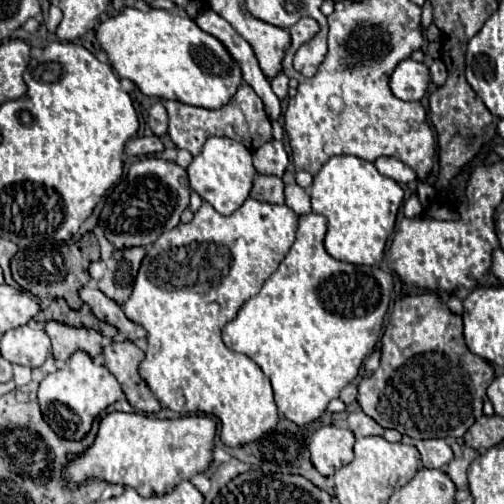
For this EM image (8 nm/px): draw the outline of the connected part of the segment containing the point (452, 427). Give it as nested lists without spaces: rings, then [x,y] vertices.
[[[407,295],[395,301],[395,309],[381,339],[381,365],[371,377],[361,379],[357,401],[361,409],[385,429],[397,429],[401,435],[413,439],[457,439],[483,415],[485,391],[493,379],[493,367],[467,349],[459,315],[453,315],[437,295]]]

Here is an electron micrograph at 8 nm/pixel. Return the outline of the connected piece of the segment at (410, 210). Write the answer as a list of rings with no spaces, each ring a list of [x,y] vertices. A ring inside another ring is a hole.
[[[413,195],[403,205],[404,214],[408,218],[415,218],[421,215],[421,213],[423,213],[423,210],[424,208],[420,203],[417,195]]]

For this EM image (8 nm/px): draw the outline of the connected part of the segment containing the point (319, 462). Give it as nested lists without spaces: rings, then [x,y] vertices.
[[[335,425],[321,427],[309,443],[315,469],[321,475],[331,477],[339,467],[353,461],[353,443],[355,435],[351,433],[351,429],[341,429]]]

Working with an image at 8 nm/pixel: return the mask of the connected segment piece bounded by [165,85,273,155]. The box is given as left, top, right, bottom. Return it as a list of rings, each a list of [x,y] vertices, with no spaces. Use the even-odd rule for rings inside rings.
[[[241,85],[239,93],[233,97],[233,101],[217,111],[183,105],[179,101],[165,101],[165,109],[169,113],[169,137],[173,139],[173,143],[179,149],[187,149],[191,155],[199,155],[199,149],[203,147],[203,143],[213,135],[237,139],[243,145],[247,145],[249,149],[253,149],[253,145],[259,147],[263,141],[273,139],[271,121],[269,121],[267,113],[263,111],[263,101],[249,85]]]

